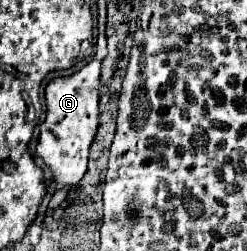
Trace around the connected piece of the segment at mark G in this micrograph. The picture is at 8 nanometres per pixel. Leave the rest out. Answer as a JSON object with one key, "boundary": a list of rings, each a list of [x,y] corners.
{"boundary":[[[103,33],[97,37],[97,51],[95,59],[79,69],[77,73],[69,77],[59,77],[49,81],[45,87],[45,103],[47,103],[47,119],[41,123],[41,135],[39,143],[35,147],[37,157],[43,159],[43,163],[49,167],[53,181],[61,185],[77,185],[79,179],[87,171],[87,157],[89,157],[89,145],[97,131],[97,115],[99,115],[99,71],[101,61],[107,55],[107,43]]]}

